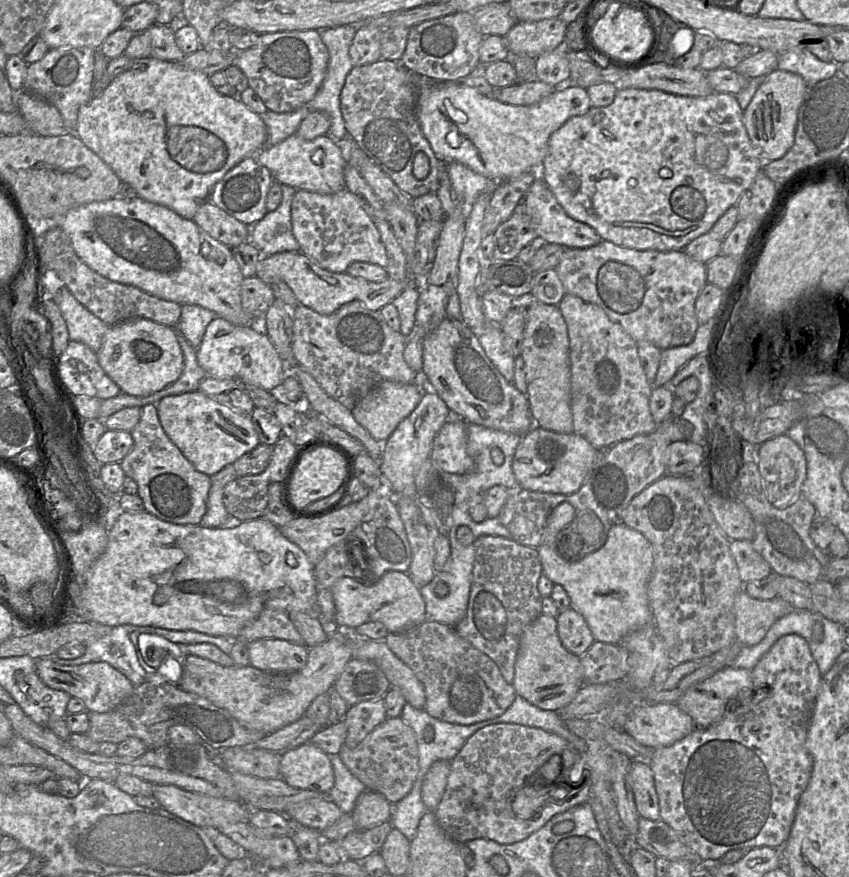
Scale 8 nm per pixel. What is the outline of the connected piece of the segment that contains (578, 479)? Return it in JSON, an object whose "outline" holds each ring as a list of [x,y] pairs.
{"outline":[[[533,426],[518,444],[512,470],[520,488],[534,492],[573,494],[582,486],[587,475],[600,458],[601,450],[594,448],[575,432],[560,434]]]}

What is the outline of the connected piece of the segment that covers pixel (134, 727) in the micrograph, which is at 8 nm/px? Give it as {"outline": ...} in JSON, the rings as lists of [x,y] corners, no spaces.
{"outline":[[[211,643],[197,644],[174,644],[174,648],[182,652],[167,653],[164,652],[164,660],[159,666],[150,666],[146,661],[146,665],[150,667],[146,672],[146,678],[142,685],[134,686],[132,694],[113,710],[104,713],[91,712],[89,714],[89,729],[86,735],[93,741],[101,744],[103,742],[111,742],[119,744],[128,737],[134,736],[140,738],[147,746],[148,750],[160,748],[167,743],[168,729],[173,725],[185,725],[195,732],[202,743],[211,746],[214,749],[221,750],[229,747],[242,747],[247,744],[256,742],[266,736],[265,733],[244,727],[240,722],[233,718],[230,713],[213,704],[208,699],[201,697],[195,693],[188,692],[182,688],[182,677],[184,672],[184,661],[188,656],[197,656],[209,659],[224,667],[232,667],[235,665],[230,655],[223,652],[220,648]]]}

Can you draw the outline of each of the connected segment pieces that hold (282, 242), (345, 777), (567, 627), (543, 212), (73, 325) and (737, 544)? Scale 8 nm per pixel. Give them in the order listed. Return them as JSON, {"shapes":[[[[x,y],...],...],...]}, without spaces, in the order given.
{"shapes":[[[[282,184],[281,190],[282,199],[279,206],[274,211],[267,211],[261,220],[251,226],[249,242],[262,256],[300,251],[291,223],[291,204],[297,190],[285,184]]],[[[339,754],[329,755],[334,771],[334,786],[328,792],[328,798],[334,802],[343,814],[353,811],[357,798],[367,790],[342,762]]],[[[573,607],[559,612],[556,622],[560,641],[571,653],[581,657],[595,642],[586,620]]],[[[540,176],[533,181],[522,202],[531,216],[540,243],[559,244],[568,248],[588,248],[602,242],[602,238],[592,227],[570,218],[565,213]]],[[[65,286],[58,290],[55,301],[66,323],[69,340],[81,342],[96,353],[110,326],[88,311]]],[[[749,540],[730,541],[730,551],[744,584],[762,580],[773,573],[769,563],[753,548]]]]}

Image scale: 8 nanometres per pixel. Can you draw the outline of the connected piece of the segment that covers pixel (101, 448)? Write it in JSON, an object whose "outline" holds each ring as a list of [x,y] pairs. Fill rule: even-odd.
{"outline":[[[107,429],[94,446],[93,454],[101,464],[120,463],[132,447],[130,432]]]}

